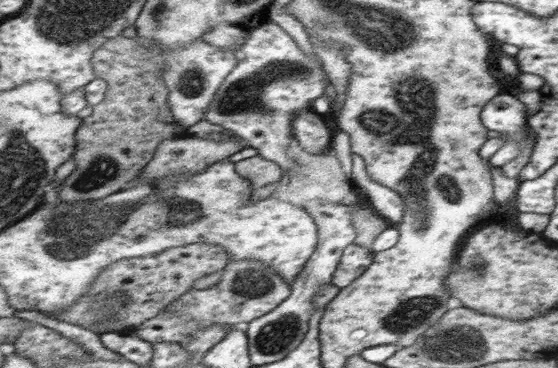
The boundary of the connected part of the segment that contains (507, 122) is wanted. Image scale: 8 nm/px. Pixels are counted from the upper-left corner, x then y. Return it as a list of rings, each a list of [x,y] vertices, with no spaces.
[[[500,93],[488,107],[484,107],[484,123],[488,123],[488,129],[500,133],[500,139],[504,145],[500,147],[490,160],[490,164],[496,168],[502,168],[521,153],[520,143],[528,136],[528,121],[526,117],[526,105],[520,103],[510,93]]]

